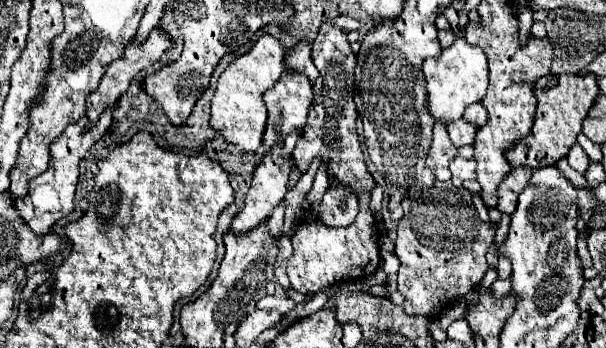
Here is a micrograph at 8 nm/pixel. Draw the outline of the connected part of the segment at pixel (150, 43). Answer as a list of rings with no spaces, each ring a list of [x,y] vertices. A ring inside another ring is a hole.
[[[154,28],[154,30],[150,32],[150,36],[148,36],[146,42],[142,42],[142,44],[134,44],[134,42],[132,42],[132,44],[126,48],[124,56],[118,58],[118,60],[114,60],[114,62],[108,66],[106,74],[102,76],[100,86],[88,96],[88,100],[86,100],[86,108],[88,108],[86,116],[88,116],[90,124],[96,124],[98,118],[100,118],[100,114],[102,114],[106,108],[114,106],[114,104],[118,102],[118,98],[128,90],[132,78],[134,78],[138,72],[142,72],[144,68],[148,68],[148,66],[152,66],[154,62],[158,62],[158,58],[160,58],[168,48],[170,48],[170,40],[164,36],[164,32],[162,32],[160,28]]]

